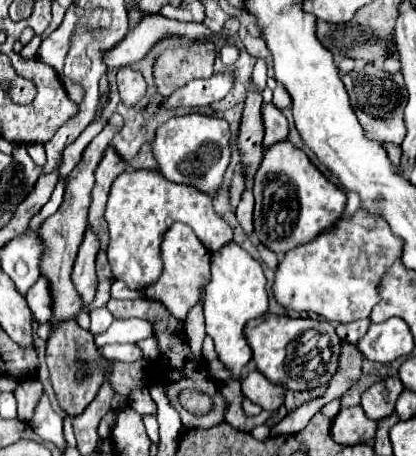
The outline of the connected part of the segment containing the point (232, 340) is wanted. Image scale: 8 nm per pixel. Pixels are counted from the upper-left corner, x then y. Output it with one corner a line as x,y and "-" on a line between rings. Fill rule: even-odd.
226,243
220,251
212,253
212,279
206,285
206,301
204,301
204,317
206,317
206,335
214,339
214,349
222,365
236,379
244,365
250,361
252,351
244,339
244,325
264,315
268,309
268,293
266,293
266,277
258,261
254,261
242,247
236,243

